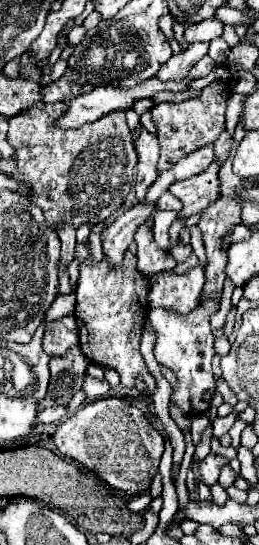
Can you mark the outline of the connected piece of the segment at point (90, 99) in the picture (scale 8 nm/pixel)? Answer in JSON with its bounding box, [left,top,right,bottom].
[56,78,190,128]

